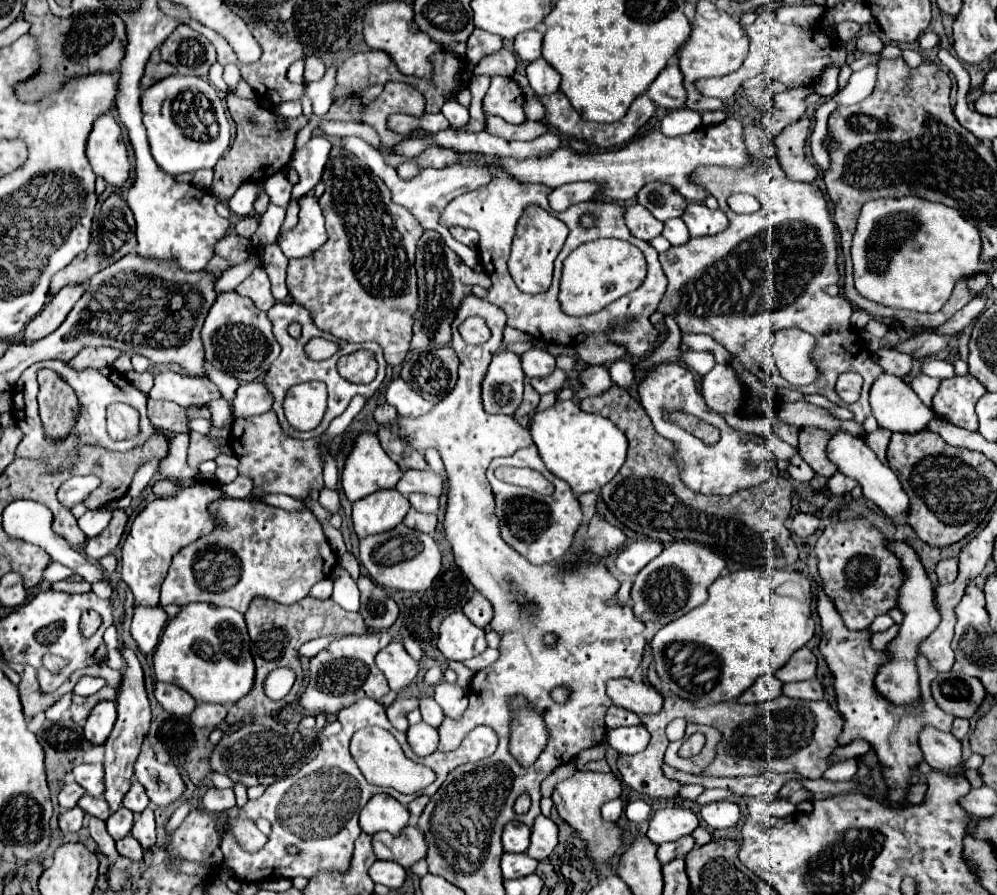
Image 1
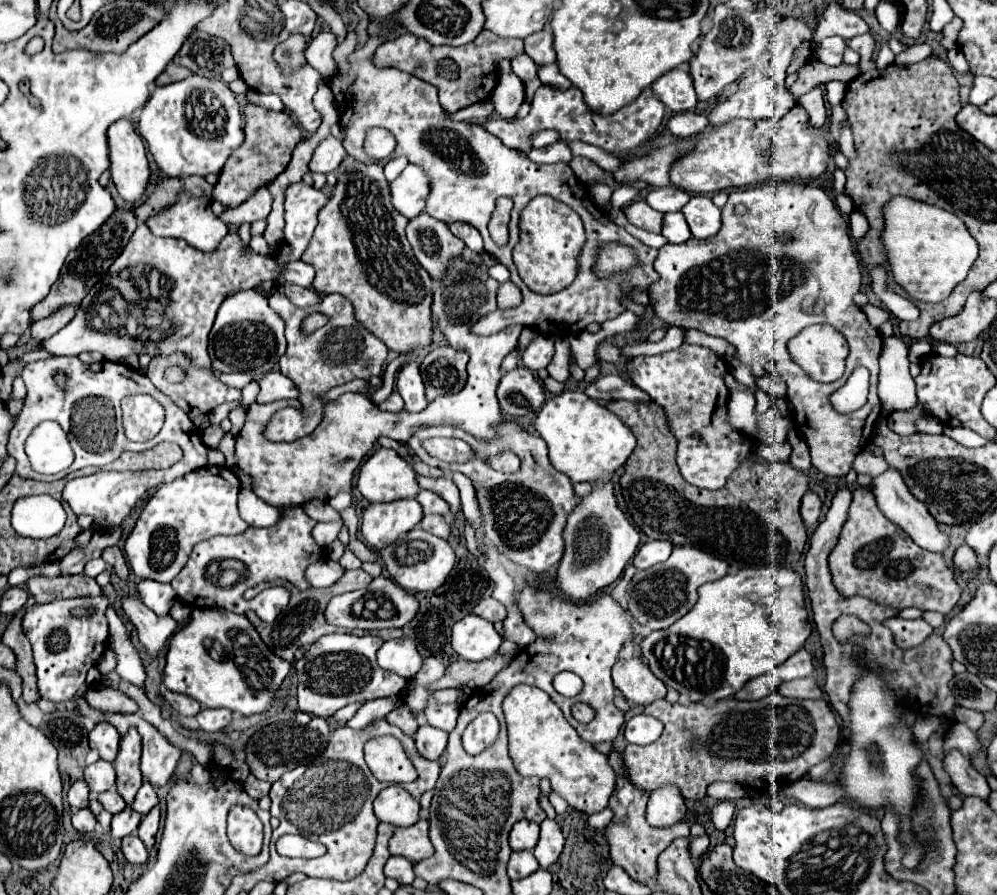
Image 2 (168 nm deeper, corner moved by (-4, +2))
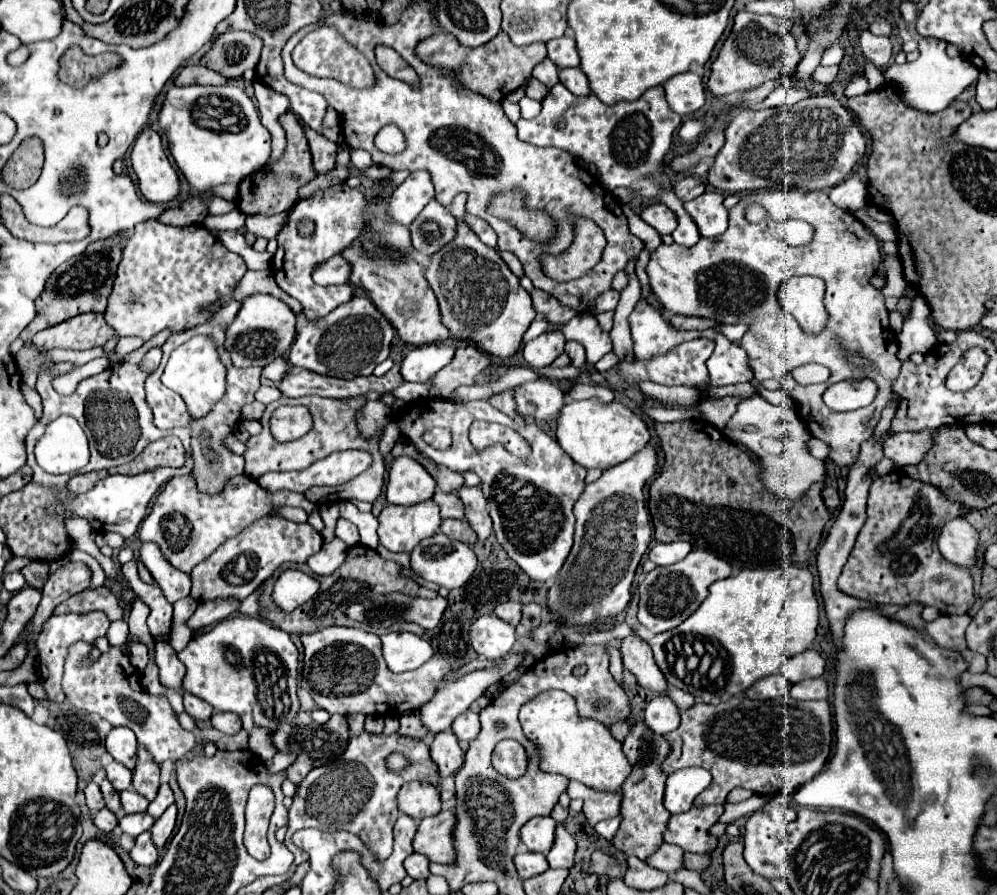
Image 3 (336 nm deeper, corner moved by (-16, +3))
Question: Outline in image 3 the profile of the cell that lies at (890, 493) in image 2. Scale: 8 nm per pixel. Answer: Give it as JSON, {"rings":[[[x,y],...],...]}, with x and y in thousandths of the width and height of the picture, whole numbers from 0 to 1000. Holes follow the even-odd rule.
{"rings":[[[965,578],[947,584],[941,598],[941,613],[953,629],[965,631],[969,636],[979,634],[979,611],[981,596],[979,591]]]}

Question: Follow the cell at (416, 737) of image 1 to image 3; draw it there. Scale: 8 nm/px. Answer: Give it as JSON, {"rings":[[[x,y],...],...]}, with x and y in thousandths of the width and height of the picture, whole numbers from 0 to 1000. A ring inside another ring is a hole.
{"rings":[[[453,817],[437,819],[431,830],[431,844],[441,859],[441,868],[449,868],[463,855],[463,837]]]}

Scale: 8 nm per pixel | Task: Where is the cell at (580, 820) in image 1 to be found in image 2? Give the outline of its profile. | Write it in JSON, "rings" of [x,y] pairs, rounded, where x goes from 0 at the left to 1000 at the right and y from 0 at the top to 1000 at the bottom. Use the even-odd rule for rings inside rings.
{"rings":[[[528,764],[518,766],[510,780],[506,780],[506,800],[510,809],[512,847],[524,867],[532,867],[534,863],[534,867],[550,869],[554,883],[576,905],[586,909],[596,909],[610,901],[610,892],[618,878],[618,863],[604,840],[580,822],[546,771]]]}

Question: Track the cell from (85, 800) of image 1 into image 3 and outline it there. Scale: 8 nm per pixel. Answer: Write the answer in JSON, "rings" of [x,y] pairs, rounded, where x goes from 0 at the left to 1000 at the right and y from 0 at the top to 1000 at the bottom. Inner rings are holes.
{"rings":[[[134,882],[122,884],[120,886],[120,895],[122,895],[122,904],[124,908],[142,908],[148,902],[148,893],[144,893],[140,886],[136,886]]]}

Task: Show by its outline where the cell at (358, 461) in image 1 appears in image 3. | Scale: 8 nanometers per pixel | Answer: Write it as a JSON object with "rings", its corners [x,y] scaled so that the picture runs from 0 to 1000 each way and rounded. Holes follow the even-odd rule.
{"rings":[[[411,511],[393,513],[387,540],[387,558],[397,564],[415,564],[435,553],[437,537],[431,528]]]}

